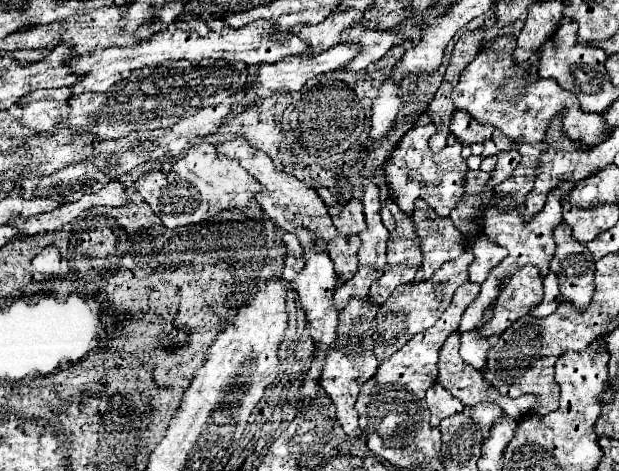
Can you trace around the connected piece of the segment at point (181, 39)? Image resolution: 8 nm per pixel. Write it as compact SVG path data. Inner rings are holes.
M251 22L243 28L225 28L221 32L209 32L207 36L199 36L197 32L189 32L189 30L177 30L177 28L167 28L163 32L153 34L151 38L129 46L129 48L105 48L105 50L95 50L93 54L87 56L79 56L73 58L69 62L69 68L77 74L83 76L81 82L77 82L73 86L73 94L83 94L83 92L107 92L115 82L127 80L131 76L133 70L139 68L155 68L173 60L189 60L189 62L199 62L203 58L223 58L229 62L243 62L247 66L251 64L263 64L263 62L277 62L283 60L287 56L299 56L301 52L305 52L305 44L299 42L297 38L289 40L287 44L275 42L269 36L273 36L271 24L269 22Z

